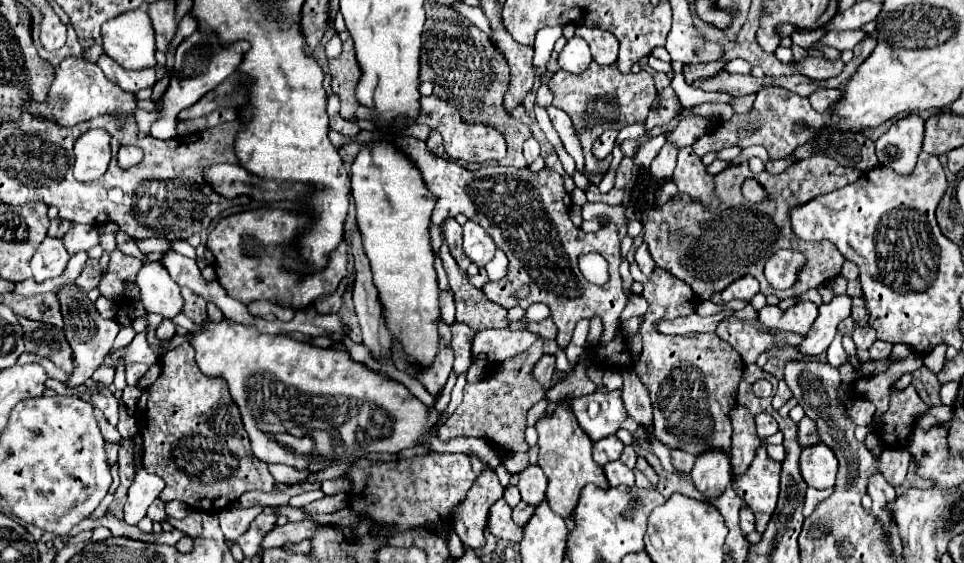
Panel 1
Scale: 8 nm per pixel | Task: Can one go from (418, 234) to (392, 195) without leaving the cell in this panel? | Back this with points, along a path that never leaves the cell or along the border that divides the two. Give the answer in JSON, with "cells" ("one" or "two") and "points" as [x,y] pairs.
{"cells":"one","points":[[415,222]]}

